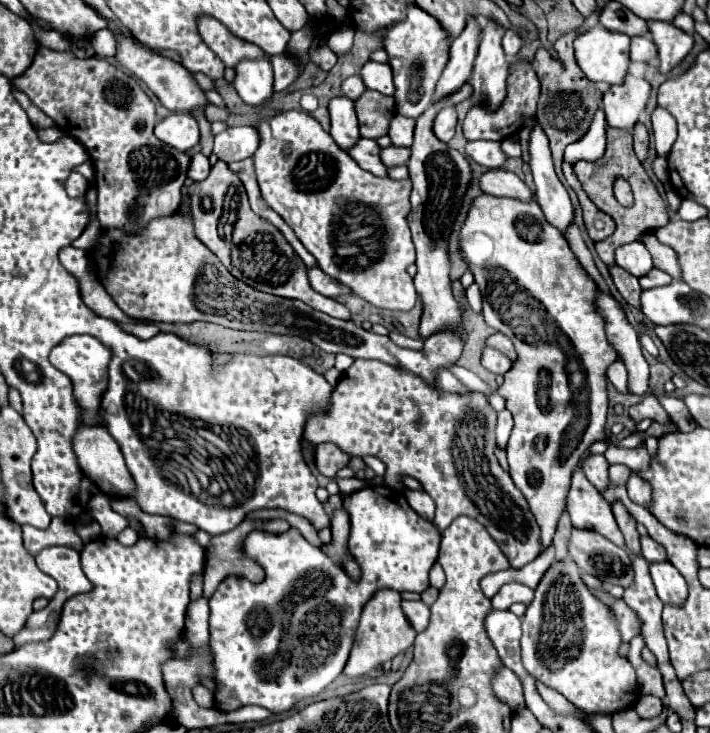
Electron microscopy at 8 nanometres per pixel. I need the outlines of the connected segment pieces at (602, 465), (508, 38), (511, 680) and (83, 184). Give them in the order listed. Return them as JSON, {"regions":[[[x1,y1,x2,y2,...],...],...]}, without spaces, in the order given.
{"regions":[[[590,454,590,456,586,456,584,460,582,460,582,470,584,470,584,474,586,474,586,478,598,488,598,490,602,490,602,488,606,488,608,486,608,462,606,462,606,458,602,456,602,454]],[[516,28,506,30,504,38,502,38,502,48,504,48,504,52,506,52,508,58,516,56,518,50,522,48,522,34,520,34,520,30,516,30]],[[502,666,498,676,492,678,492,688,496,690,496,694,500,694,500,700,504,696,504,704,508,704,513,712,517,712,525,707,521,681,510,668]],[[72,172,70,176,68,176,68,182,64,184,66,186,66,192,68,192,68,196,80,196,80,194,86,194,86,190,88,190,88,180,82,176,82,174,78,174,78,172]]]}

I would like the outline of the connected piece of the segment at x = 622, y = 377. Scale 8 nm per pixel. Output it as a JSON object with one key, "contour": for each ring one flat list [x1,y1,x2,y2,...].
{"contour":[[622,362,610,364,606,376,608,376,608,380,612,382,612,386,614,386,620,394,628,394,628,372,626,372,626,368,624,368]]}

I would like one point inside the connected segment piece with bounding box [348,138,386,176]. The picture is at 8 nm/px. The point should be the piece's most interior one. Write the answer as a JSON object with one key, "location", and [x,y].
{"location":[366,151]}

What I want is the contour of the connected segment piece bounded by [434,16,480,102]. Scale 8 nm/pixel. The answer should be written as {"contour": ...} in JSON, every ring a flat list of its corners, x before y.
{"contour":[[472,16,466,28,462,30,462,34,450,46,450,62,436,84,434,102,452,96,468,82,472,74,476,52,478,52,478,40,480,40,480,22,476,20,476,16]]}

